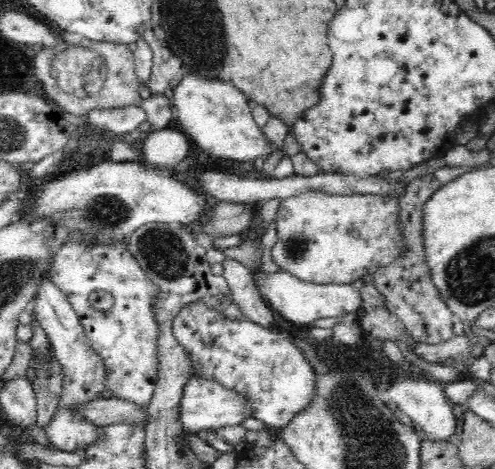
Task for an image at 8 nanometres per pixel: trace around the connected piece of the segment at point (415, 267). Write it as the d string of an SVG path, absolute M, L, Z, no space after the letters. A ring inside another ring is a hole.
M434 173L414 178L407 186L407 192L399 198L400 222L406 239L406 252L384 268L373 274L376 289L385 296L387 309L408 328L408 335L416 343L443 344L454 335L455 314L441 297L434 284L425 255L423 239L424 203L442 186Z

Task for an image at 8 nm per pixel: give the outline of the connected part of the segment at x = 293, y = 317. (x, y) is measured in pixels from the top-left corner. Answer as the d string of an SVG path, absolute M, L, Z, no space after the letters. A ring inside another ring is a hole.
M255 273L255 283L270 307L294 324L310 324L318 318L342 318L349 312L359 313L363 298L351 284L312 285L302 282L290 273Z

